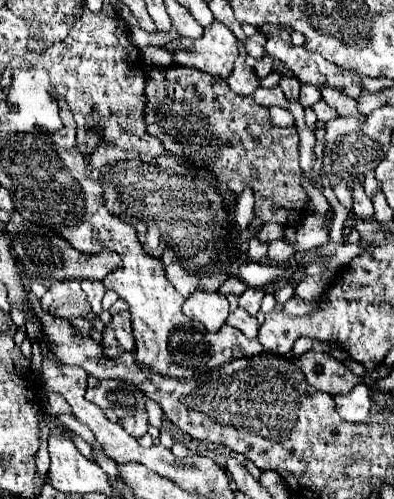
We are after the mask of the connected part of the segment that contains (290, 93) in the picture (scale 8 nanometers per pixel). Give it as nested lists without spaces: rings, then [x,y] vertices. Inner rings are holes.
[[[283,76],[279,86],[281,86],[287,102],[297,102],[297,98],[299,98],[299,86],[301,84],[299,84],[299,80],[295,76]]]

